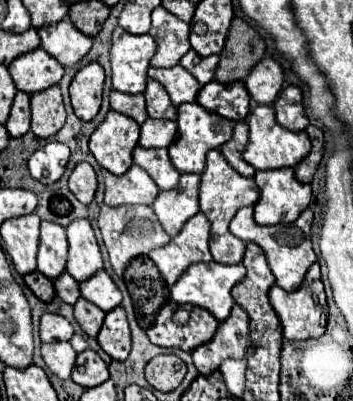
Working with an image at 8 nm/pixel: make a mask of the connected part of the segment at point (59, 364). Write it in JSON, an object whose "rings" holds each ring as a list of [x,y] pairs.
{"rings":[[[53,341],[53,343],[43,343],[41,345],[41,355],[47,367],[59,377],[59,379],[69,379],[71,369],[75,365],[77,353],[67,341]]]}

